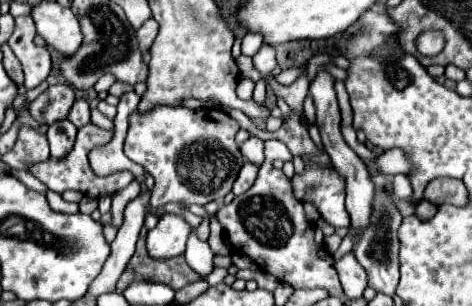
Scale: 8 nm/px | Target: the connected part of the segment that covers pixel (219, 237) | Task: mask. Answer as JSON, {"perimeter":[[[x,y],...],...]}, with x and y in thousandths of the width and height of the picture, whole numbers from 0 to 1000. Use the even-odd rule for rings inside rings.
{"perimeter":[[[441,703],[441,716],[445,716],[445,748],[449,748],[441,794],[445,794],[449,820],[458,833],[487,833],[492,814],[487,814],[487,794],[483,794],[479,768],[475,768],[475,748],[466,742],[466,722],[453,703]]]}

